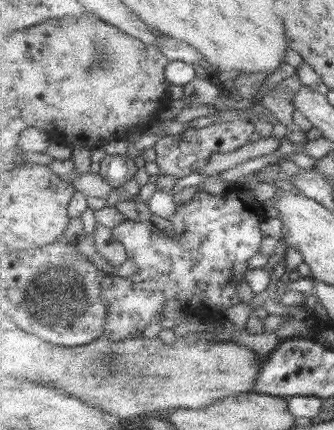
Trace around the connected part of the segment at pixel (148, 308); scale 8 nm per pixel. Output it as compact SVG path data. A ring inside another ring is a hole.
M243 186L236 199L229 199L225 195L212 197L199 190L189 201L176 207L172 221L173 229L169 227L169 233L147 220L125 220L112 230L114 236L127 248L128 259L137 265L138 271L129 278L109 276L102 279L102 296L110 303L104 337L114 339L115 342L142 337L146 327L154 322L155 318L163 316L161 311L167 299L178 301L181 306L185 305L195 314L201 315L207 311L215 316L241 303L239 295L235 292L237 281L246 277L246 271L250 268L247 260L259 253L263 241L261 222L264 220L264 209L261 203L249 194L249 190ZM175 223L183 227L180 233L177 233Z

